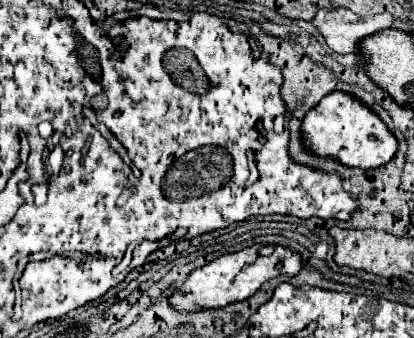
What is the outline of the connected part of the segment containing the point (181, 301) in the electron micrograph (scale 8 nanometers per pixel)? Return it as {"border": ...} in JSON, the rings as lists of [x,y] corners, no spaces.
{"border":[[[260,246],[244,248],[234,254],[224,254],[210,264],[192,270],[184,282],[178,282],[178,288],[170,296],[170,304],[176,308],[176,312],[200,312],[200,310],[216,310],[224,308],[234,302],[242,302],[256,294],[256,290],[268,282],[274,276],[296,276],[302,268],[300,254],[284,248],[284,246],[274,246],[270,256],[260,256],[258,254]]]}

